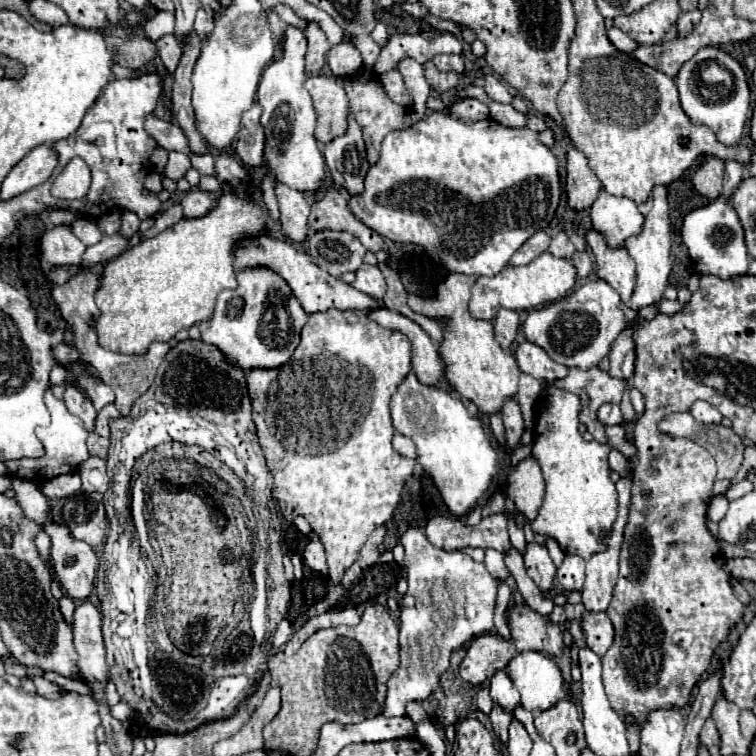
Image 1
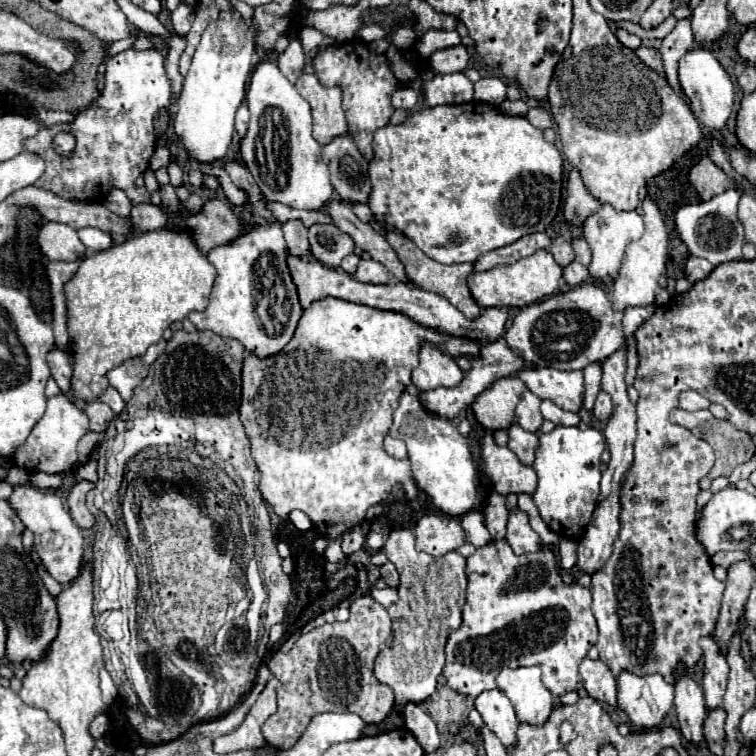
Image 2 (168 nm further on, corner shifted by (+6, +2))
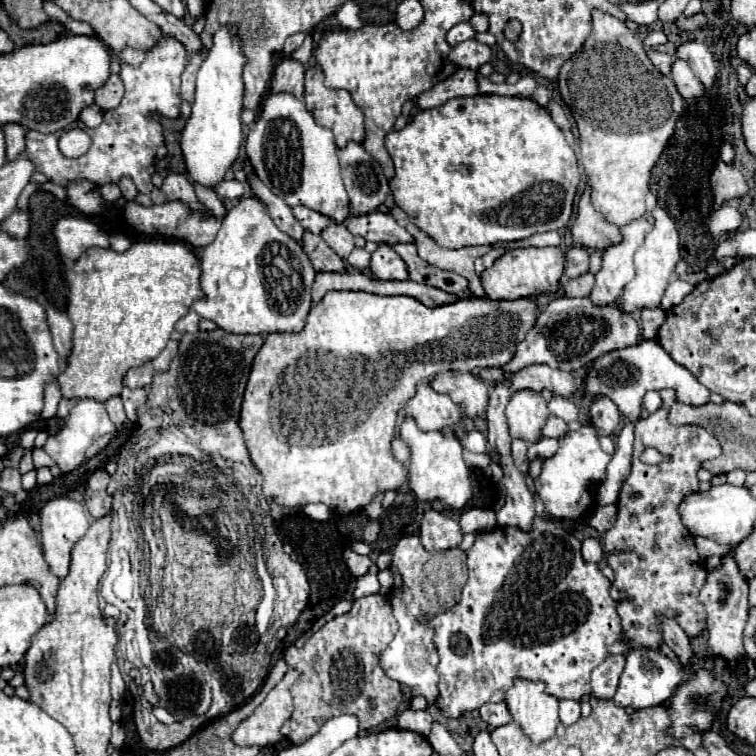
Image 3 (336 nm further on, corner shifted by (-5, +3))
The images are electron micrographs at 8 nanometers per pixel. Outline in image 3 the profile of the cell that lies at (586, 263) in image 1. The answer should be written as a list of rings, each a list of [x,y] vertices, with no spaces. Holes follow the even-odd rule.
[[[591,271],[575,277],[575,279],[569,279],[567,287],[565,287],[565,295],[567,297],[583,297],[583,295],[589,295],[591,289],[595,285],[595,275]]]

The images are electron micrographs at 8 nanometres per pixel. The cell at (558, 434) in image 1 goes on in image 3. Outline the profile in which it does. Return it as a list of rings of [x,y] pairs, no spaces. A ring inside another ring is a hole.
[[[583,425],[577,431],[569,431],[559,439],[559,449],[553,457],[543,461],[543,473],[535,479],[537,493],[545,503],[545,509],[563,521],[585,521],[597,509],[595,485],[605,479],[605,467],[611,455],[607,455],[599,445],[597,429]]]

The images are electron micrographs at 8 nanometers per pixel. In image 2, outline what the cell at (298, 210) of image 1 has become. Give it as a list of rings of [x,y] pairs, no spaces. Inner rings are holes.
[[[292,220],[292,222],[286,222],[282,230],[284,230],[284,238],[286,238],[290,254],[300,258],[308,256],[310,244],[308,244],[308,230],[304,228],[304,224],[300,220]]]

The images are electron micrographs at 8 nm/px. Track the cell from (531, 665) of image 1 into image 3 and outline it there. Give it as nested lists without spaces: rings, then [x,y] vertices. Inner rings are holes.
[[[515,679],[513,687],[505,695],[507,707],[511,707],[513,721],[523,727],[535,743],[551,739],[559,723],[559,699],[545,693],[543,681]]]

